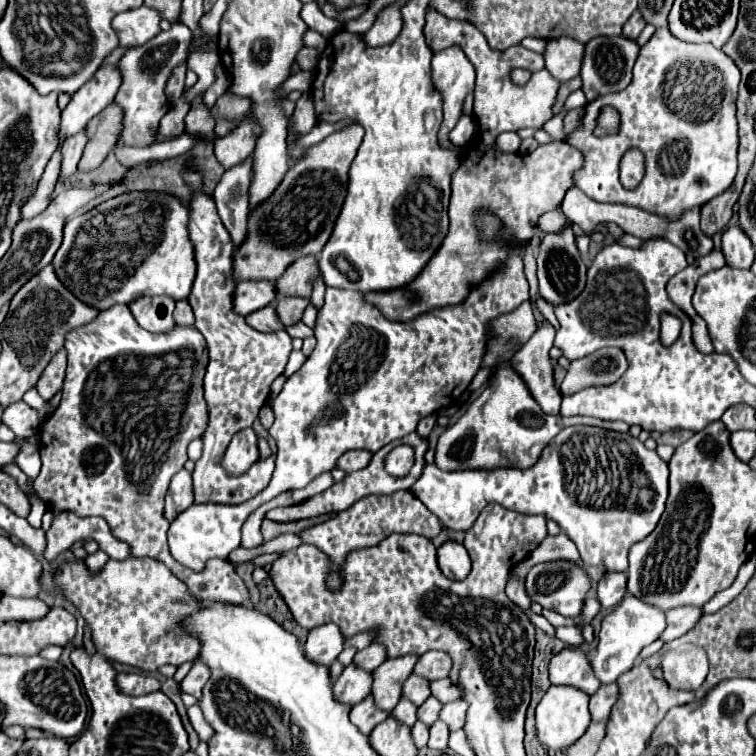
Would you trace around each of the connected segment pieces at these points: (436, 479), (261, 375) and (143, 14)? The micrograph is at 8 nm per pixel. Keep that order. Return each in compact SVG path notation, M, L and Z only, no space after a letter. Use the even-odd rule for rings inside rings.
M569 426L551 440L539 462L529 470L499 468L491 472L443 472L435 464L427 464L411 490L439 518L443 528L455 532L467 532L489 502L497 502L519 514L541 514L547 520L555 520L559 528L575 542L585 566L605 566L609 572L625 572L629 548L653 532L665 510L667 478L667 462L663 462L655 450L647 450L639 438L593 426ZM617 460L623 460L623 482Z
M187 166L183 168L183 180L185 184L191 188L191 202L189 202L189 240L195 248L195 262L197 262L197 276L189 294L189 304L193 308L195 314L195 328L205 336L207 340L207 350L209 350L209 364L205 370L205 378L203 378L203 386L205 386L205 400L209 406L209 426L207 432L203 434L203 456L195 462L195 470L193 470L193 488L195 488L195 502L219 502L219 504L241 504L247 502L249 498L257 496L261 490L267 488L269 478L273 474L275 468L275 458L269 456L263 462L253 464L245 474L241 476L227 476L225 470L221 468L221 458L223 452L227 448L227 444L231 442L231 436L235 432L239 432L239 428L247 428L255 422L261 406L265 404L267 396L269 396L269 388L271 382L283 374L283 368L287 364L289 352L291 352L291 336L285 330L279 330L275 334L263 334L253 330L251 326L247 326L243 316L237 316L233 312L231 306L231 298L233 298L233 290L235 290L235 282L233 288L229 286L229 280L233 278L233 250L235 244L231 244L231 236L227 236L227 228L223 228L223 222L219 220L219 212L215 212L215 200L211 194L203 192L203 176L199 170Z
M139 6L135 10L117 14L113 18L111 26L117 32L119 46L133 48L133 46L145 44L147 40L151 40L153 36L157 36L161 32L159 20L161 20L161 16L155 10L151 10L147 6Z

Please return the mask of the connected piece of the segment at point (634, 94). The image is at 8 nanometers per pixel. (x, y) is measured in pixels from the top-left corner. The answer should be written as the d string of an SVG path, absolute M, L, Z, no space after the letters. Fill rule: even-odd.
M657 28L649 42L639 50L631 84L619 94L607 94L599 100L585 104L583 124L567 138L567 144L571 144L583 154L583 166L573 172L573 186L583 190L589 198L597 202L623 202L667 220L677 220L683 212L691 208L701 208L703 204L707 204L707 200L723 194L737 174L739 136L735 100L739 78L739 68L731 58L725 56L725 52L713 48L711 44L681 42L667 28ZM603 106L613 106L619 110L621 130L615 136L591 138L599 108ZM631 148L643 152L645 176L637 188L627 190L619 180L619 162L623 154Z

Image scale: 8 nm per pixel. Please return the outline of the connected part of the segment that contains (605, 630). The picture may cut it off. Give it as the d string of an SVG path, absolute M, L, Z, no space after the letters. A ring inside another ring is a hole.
M627 596L611 614L607 614L601 622L599 632L599 644L595 650L595 656L591 658L591 668L601 684L611 684L621 676L623 672L631 670L641 648L649 646L659 638L659 632L665 628L665 612L659 608L653 608L641 600L635 600L633 596Z

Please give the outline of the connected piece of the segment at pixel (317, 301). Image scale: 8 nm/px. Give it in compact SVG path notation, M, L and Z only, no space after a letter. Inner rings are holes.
M319 276L319 280L315 280L315 288L311 294L311 302L315 304L315 308L323 306L323 296L325 296L325 284L323 284L323 278Z

